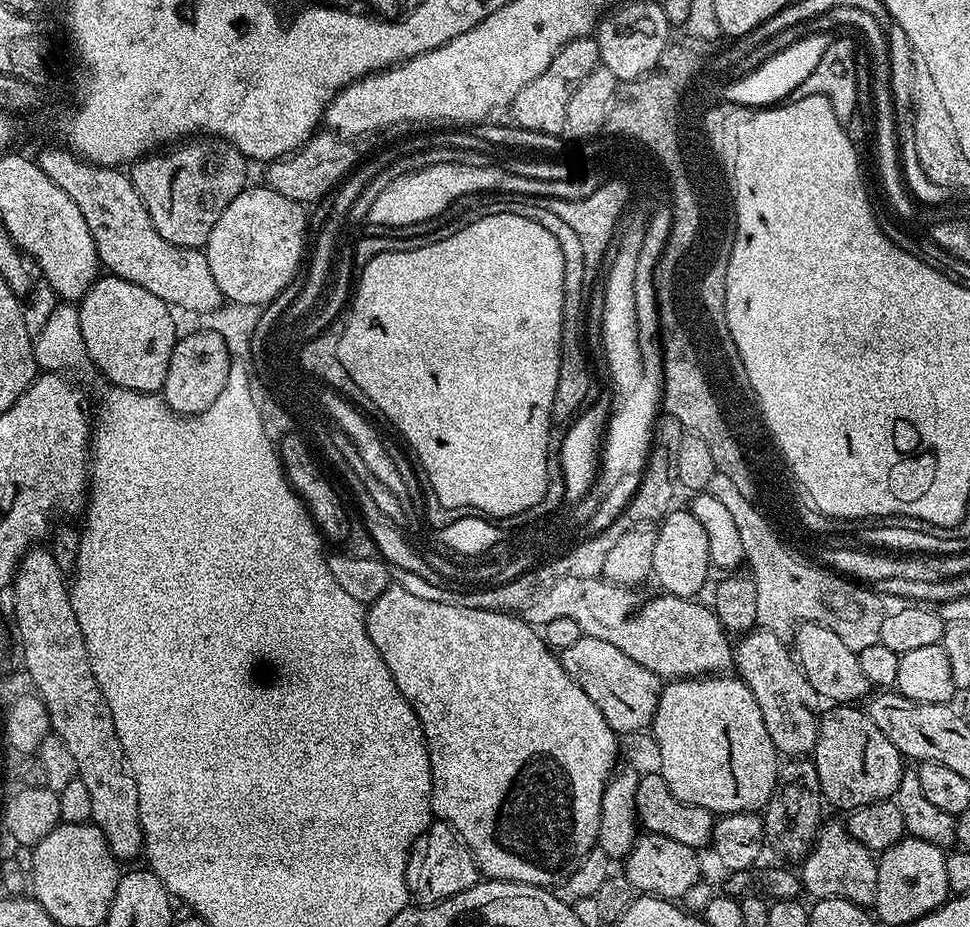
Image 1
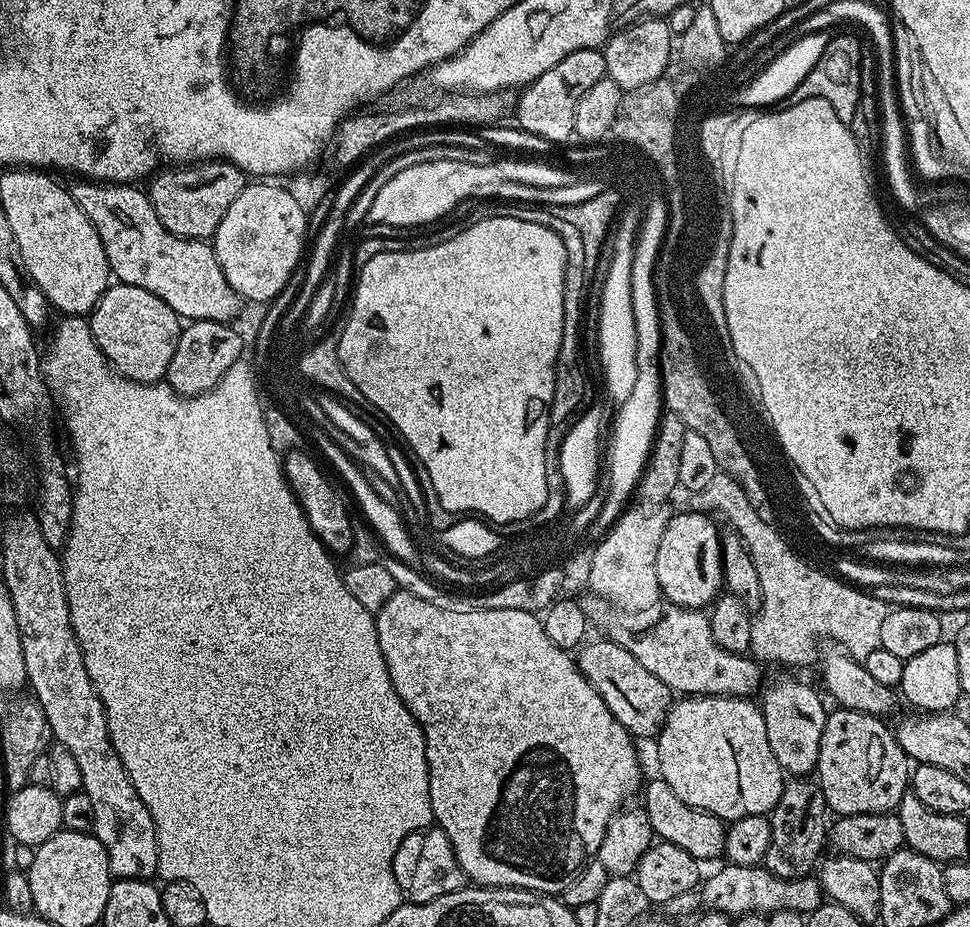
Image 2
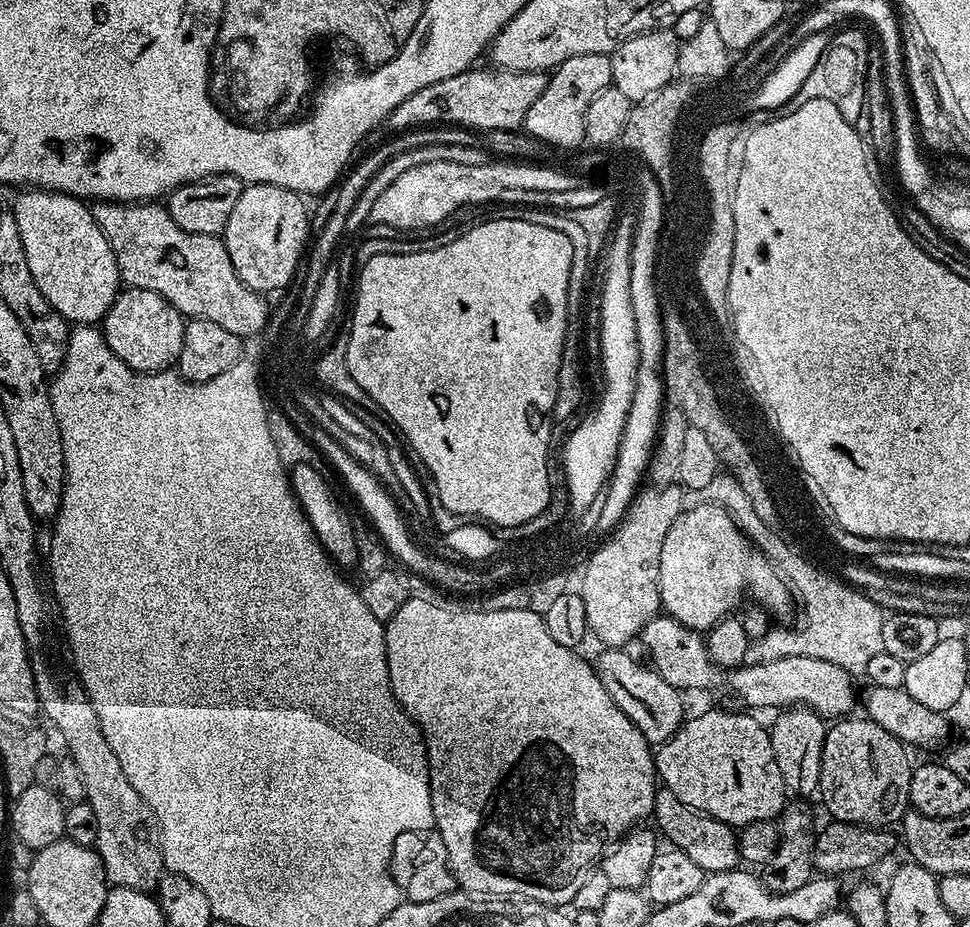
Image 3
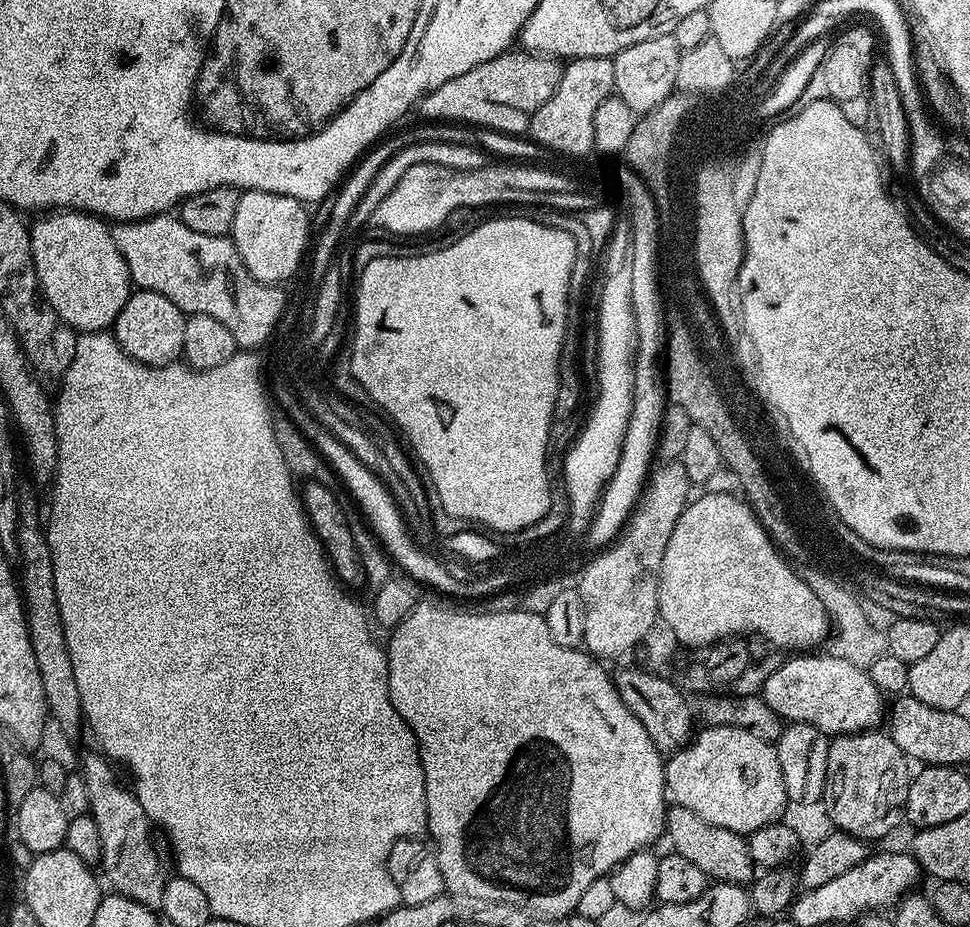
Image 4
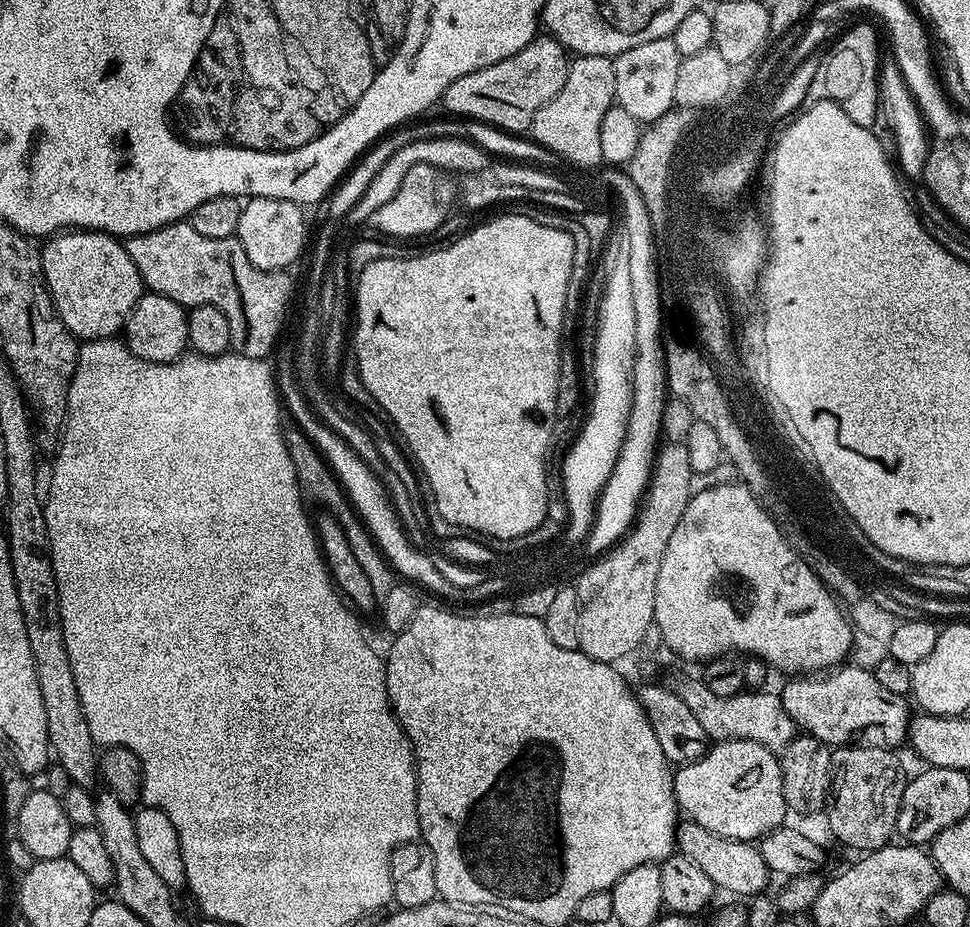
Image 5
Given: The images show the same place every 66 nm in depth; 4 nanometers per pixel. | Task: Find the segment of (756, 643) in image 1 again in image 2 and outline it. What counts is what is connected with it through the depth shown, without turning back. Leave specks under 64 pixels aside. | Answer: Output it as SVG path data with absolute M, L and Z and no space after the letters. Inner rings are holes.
M792 678L774 681L760 696L761 712L766 722L766 736L778 766L792 778L808 778L816 771L822 730L825 729L827 707L810 686Z

